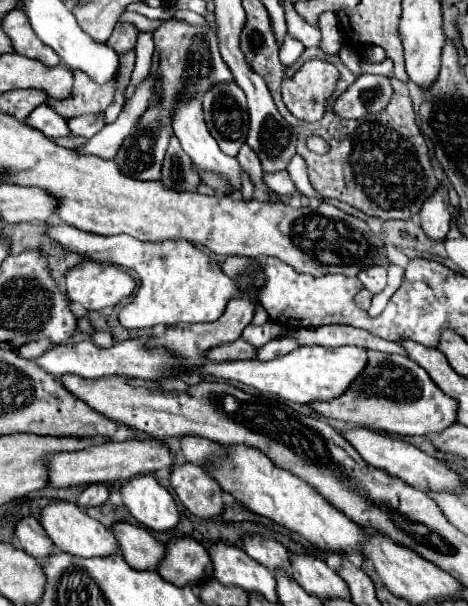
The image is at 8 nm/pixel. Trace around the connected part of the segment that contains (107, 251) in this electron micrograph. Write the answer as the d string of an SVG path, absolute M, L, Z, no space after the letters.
M64 224L50 226L48 234L70 252L84 254L96 262L118 264L136 272L140 278L140 288L134 300L118 312L124 328L152 328L156 324L172 326L178 322L214 322L222 316L228 300L238 294L236 282L220 270L216 260L186 240L140 242L126 234L96 236Z

